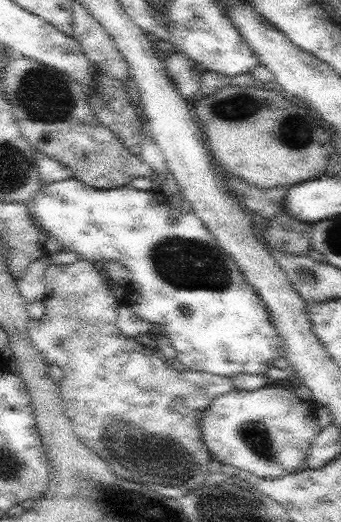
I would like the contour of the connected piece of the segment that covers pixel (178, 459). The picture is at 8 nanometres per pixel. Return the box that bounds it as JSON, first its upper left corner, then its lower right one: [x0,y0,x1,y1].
[28,259,236,497]

